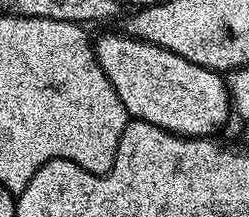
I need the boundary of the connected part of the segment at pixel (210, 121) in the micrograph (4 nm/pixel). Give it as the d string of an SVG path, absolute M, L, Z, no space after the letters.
M123 32L106 33L102 38L93 42L94 54L98 57L98 65L104 71L104 75L108 79L108 83L112 83L112 87L116 91L116 95L120 95L120 103L124 103L127 114L135 121L143 121L144 123L152 123L161 129L167 129L169 133L179 133L182 137L207 137L214 135L218 128L225 123L226 120L231 120L232 110L230 108L230 92L226 90L226 82L221 72L213 69L205 69L196 63L188 63L188 59L184 59L180 55L176 55L172 51L168 51L164 47L156 47L147 41L137 41L135 37L127 37Z

